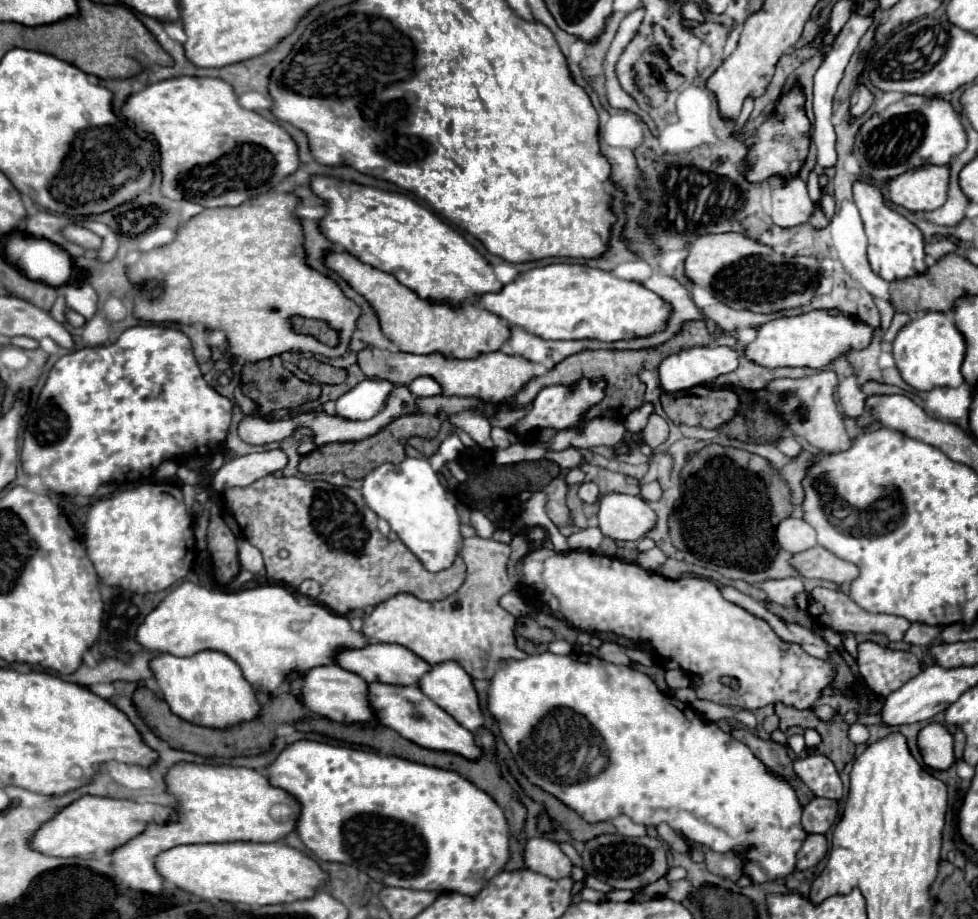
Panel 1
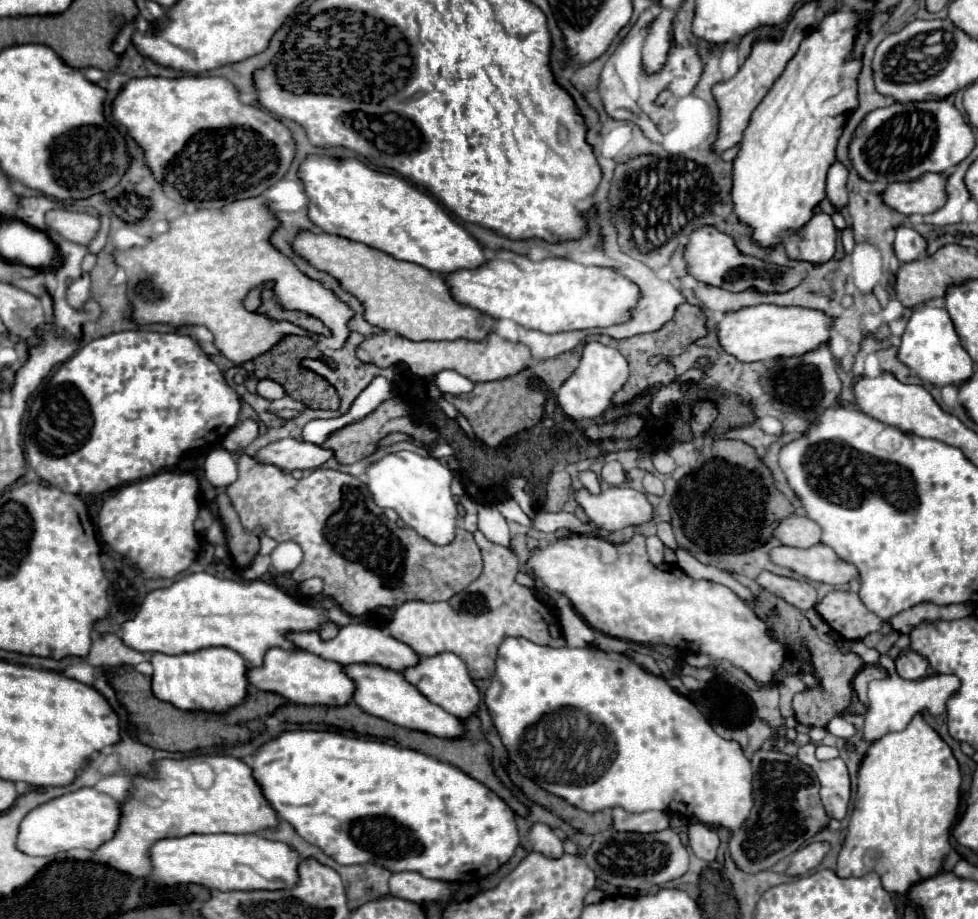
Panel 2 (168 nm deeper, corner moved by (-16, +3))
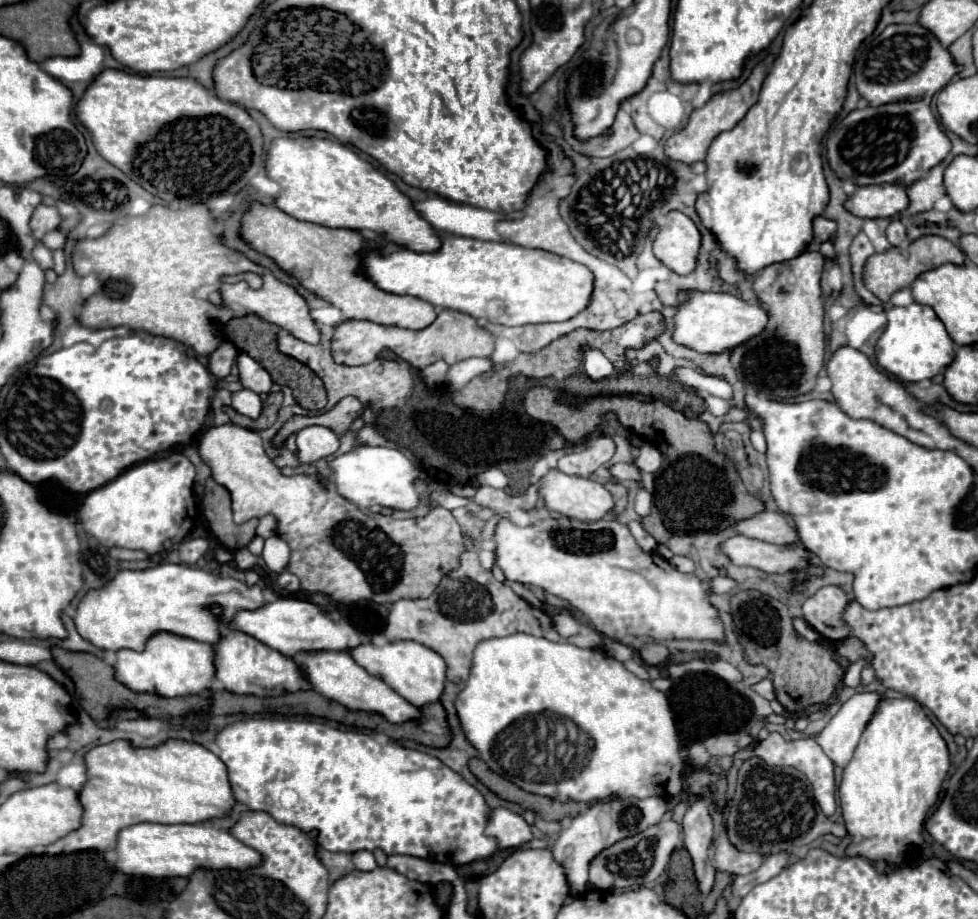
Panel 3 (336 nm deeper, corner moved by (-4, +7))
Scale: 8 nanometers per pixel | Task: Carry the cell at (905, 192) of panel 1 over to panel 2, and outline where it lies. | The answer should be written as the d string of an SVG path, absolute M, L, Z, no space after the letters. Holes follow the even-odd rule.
M924 173L920 179L888 185L882 197L890 207L904 215L928 215L946 203L946 181L946 175L942 173Z

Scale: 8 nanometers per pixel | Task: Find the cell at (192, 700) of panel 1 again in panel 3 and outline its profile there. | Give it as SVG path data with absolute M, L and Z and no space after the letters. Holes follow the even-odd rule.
M168 631L154 633L142 653L136 651L118 651L114 663L114 677L122 685L132 691L156 693L162 697L182 697L194 695L210 689L210 681L214 679L212 671L212 645L174 635Z

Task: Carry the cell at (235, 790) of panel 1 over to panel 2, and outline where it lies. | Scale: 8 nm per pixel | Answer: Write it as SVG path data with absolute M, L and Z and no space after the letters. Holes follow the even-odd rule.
M206 755L200 759L162 759L156 763L156 777L136 777L132 797L122 803L120 827L104 847L96 851L96 861L106 863L132 877L148 877L152 873L150 849L160 839L186 837L192 833L258 833L278 827L278 815L252 777L252 769L228 755ZM192 763L208 763L214 771L214 783L204 789L190 773Z

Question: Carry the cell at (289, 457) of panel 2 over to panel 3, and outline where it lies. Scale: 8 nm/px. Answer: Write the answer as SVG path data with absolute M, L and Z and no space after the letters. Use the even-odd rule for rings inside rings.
M306 427L298 433L298 459L300 463L312 463L322 457L334 455L340 447L338 435L328 427Z

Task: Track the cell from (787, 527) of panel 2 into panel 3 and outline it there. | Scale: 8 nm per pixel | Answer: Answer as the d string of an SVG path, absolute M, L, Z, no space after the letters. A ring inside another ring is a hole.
M760 511L734 525L734 531L774 545L790 545L796 541L796 529L788 525L784 515L774 511Z

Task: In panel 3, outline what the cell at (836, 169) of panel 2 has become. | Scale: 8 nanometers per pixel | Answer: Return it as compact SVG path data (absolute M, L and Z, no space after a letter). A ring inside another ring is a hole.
M816 217L814 219L814 243L824 243L836 235L836 223L826 219L826 217Z

